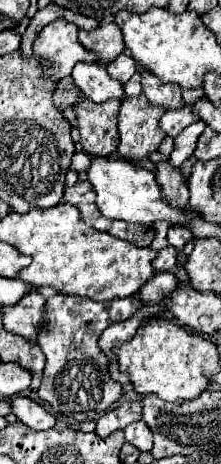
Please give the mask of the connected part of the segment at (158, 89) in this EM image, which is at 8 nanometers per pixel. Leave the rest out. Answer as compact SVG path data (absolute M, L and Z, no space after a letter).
M139 70L139 72L141 72L141 88L143 88L143 94L149 98L149 102L153 102L155 106L163 106L163 108L183 106L181 88L177 88L177 84L165 84L163 80L157 80L157 76L145 70Z

